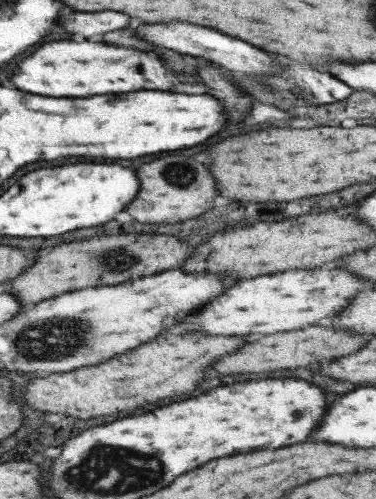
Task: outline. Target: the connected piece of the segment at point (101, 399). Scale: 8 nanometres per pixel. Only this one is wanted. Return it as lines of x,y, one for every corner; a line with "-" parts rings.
159,333
155,341
143,343
99,365
75,369
69,373
53,373
29,381
23,391
23,403
37,411
63,413
75,419
91,419
99,415
113,415
117,411
129,411
141,407
143,403
153,403
159,397
163,399
189,393
199,381
205,365
211,365
217,357
231,353
239,345
241,341
237,341
237,337

